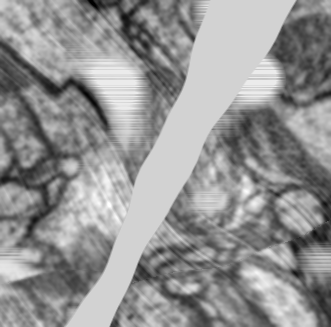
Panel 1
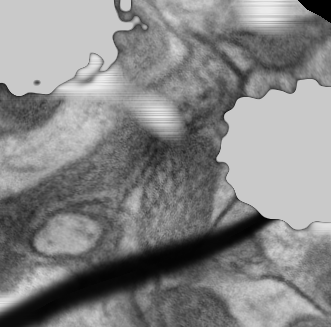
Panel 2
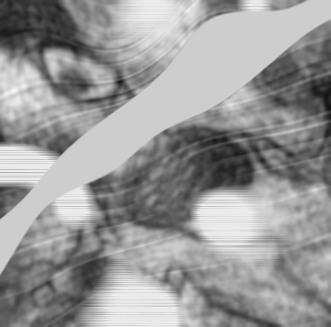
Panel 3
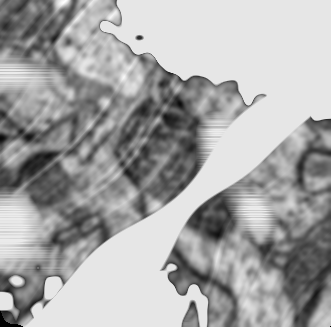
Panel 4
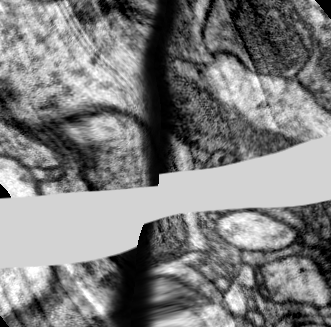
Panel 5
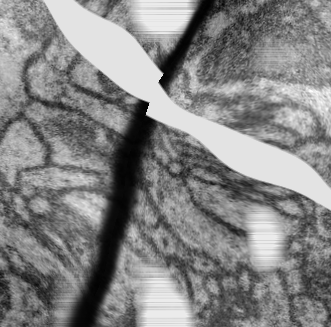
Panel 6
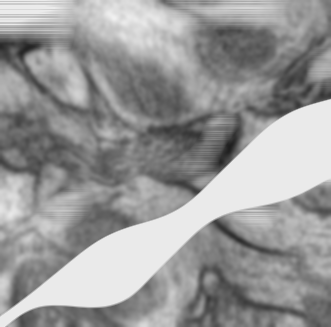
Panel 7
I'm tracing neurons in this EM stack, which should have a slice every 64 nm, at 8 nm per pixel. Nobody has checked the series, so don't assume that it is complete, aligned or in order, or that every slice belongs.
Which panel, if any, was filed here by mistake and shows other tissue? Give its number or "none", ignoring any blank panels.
6

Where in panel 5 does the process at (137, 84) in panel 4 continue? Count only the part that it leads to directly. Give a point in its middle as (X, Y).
(298, 278)

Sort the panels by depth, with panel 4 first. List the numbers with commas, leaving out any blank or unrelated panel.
4, 3, 7, 1, 2, 5

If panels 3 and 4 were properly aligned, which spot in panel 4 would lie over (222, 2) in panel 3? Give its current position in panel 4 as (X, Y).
(317, 147)

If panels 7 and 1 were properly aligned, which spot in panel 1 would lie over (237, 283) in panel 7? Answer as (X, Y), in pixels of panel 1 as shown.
(66, 140)

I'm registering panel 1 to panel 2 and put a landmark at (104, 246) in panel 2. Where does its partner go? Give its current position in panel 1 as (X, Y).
(270, 222)

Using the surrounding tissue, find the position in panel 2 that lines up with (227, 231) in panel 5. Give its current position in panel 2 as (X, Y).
(92, 236)

